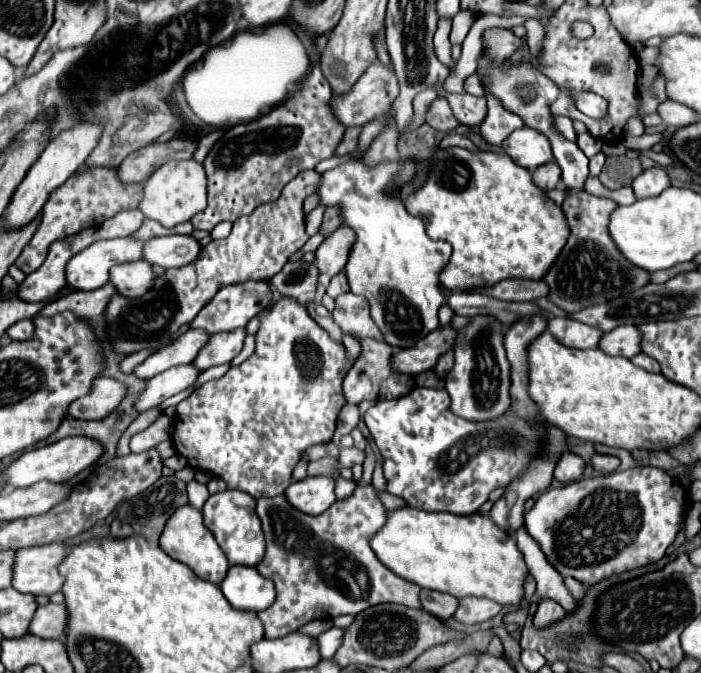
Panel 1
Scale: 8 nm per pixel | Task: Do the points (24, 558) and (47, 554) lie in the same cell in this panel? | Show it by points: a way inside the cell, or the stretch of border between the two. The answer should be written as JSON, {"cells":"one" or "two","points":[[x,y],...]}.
{"cells":"one","points":[[36,557]]}

